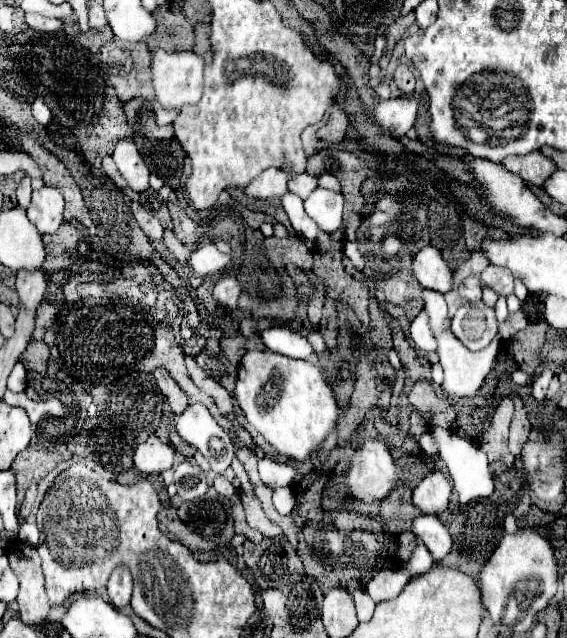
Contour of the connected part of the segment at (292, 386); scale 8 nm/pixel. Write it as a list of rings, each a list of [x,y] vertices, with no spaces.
[[[246,351],[238,363],[238,381],[234,397],[246,419],[256,431],[282,455],[296,461],[316,453],[328,433],[336,427],[338,405],[332,389],[326,385],[320,369],[310,361],[290,359],[286,355],[264,351]]]

